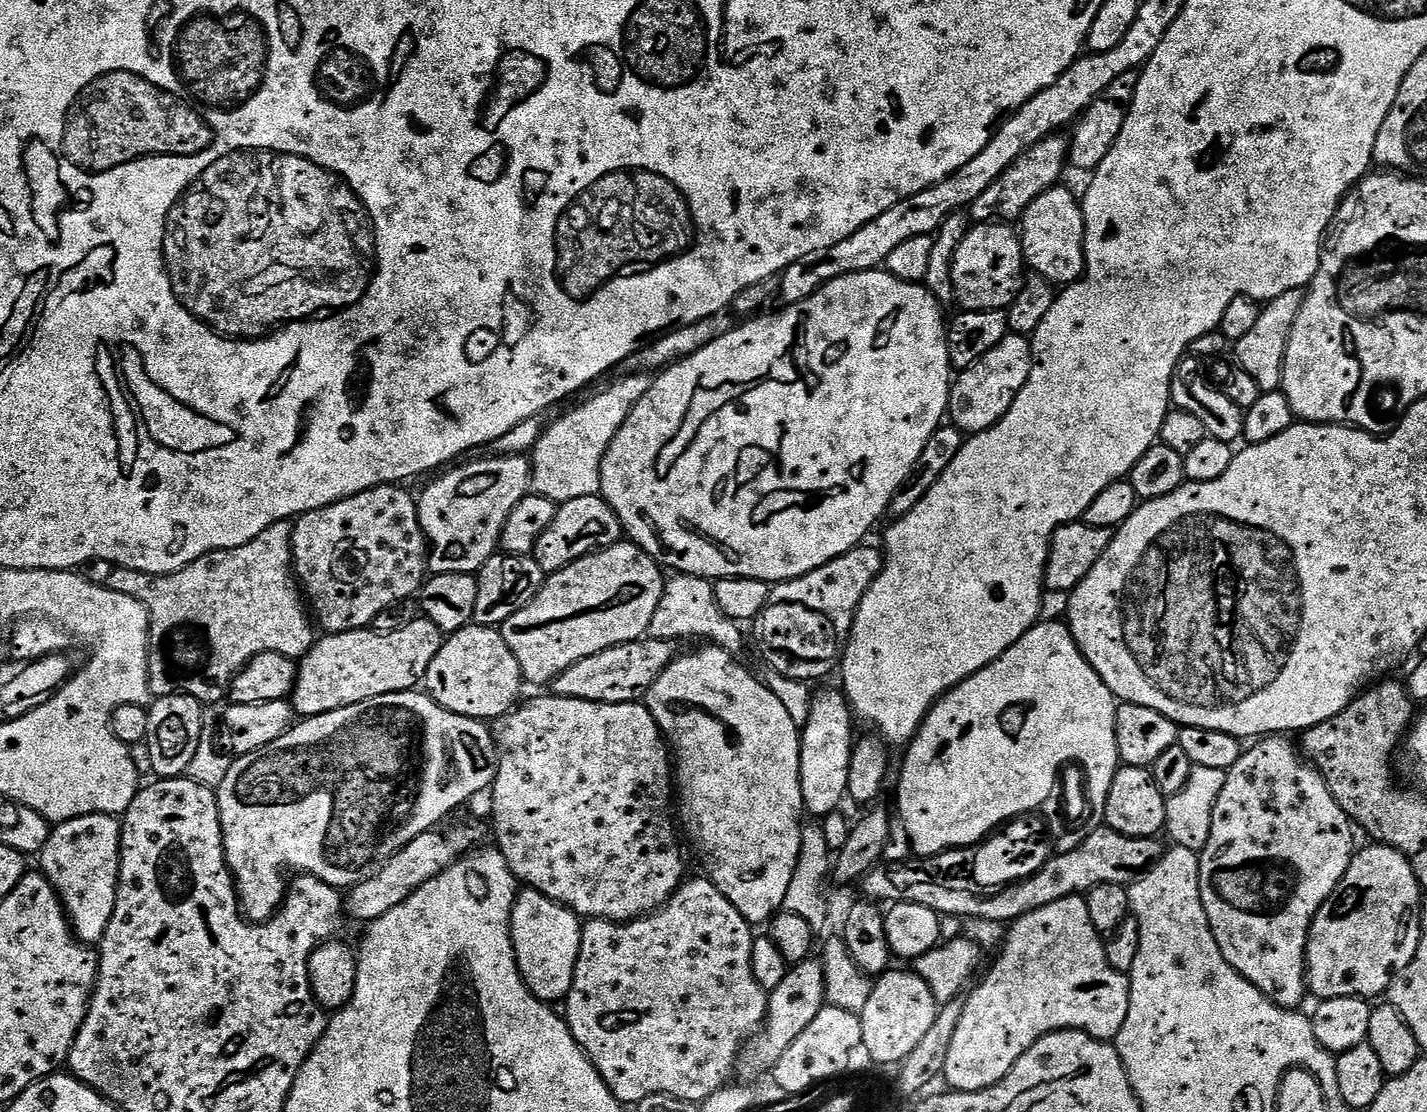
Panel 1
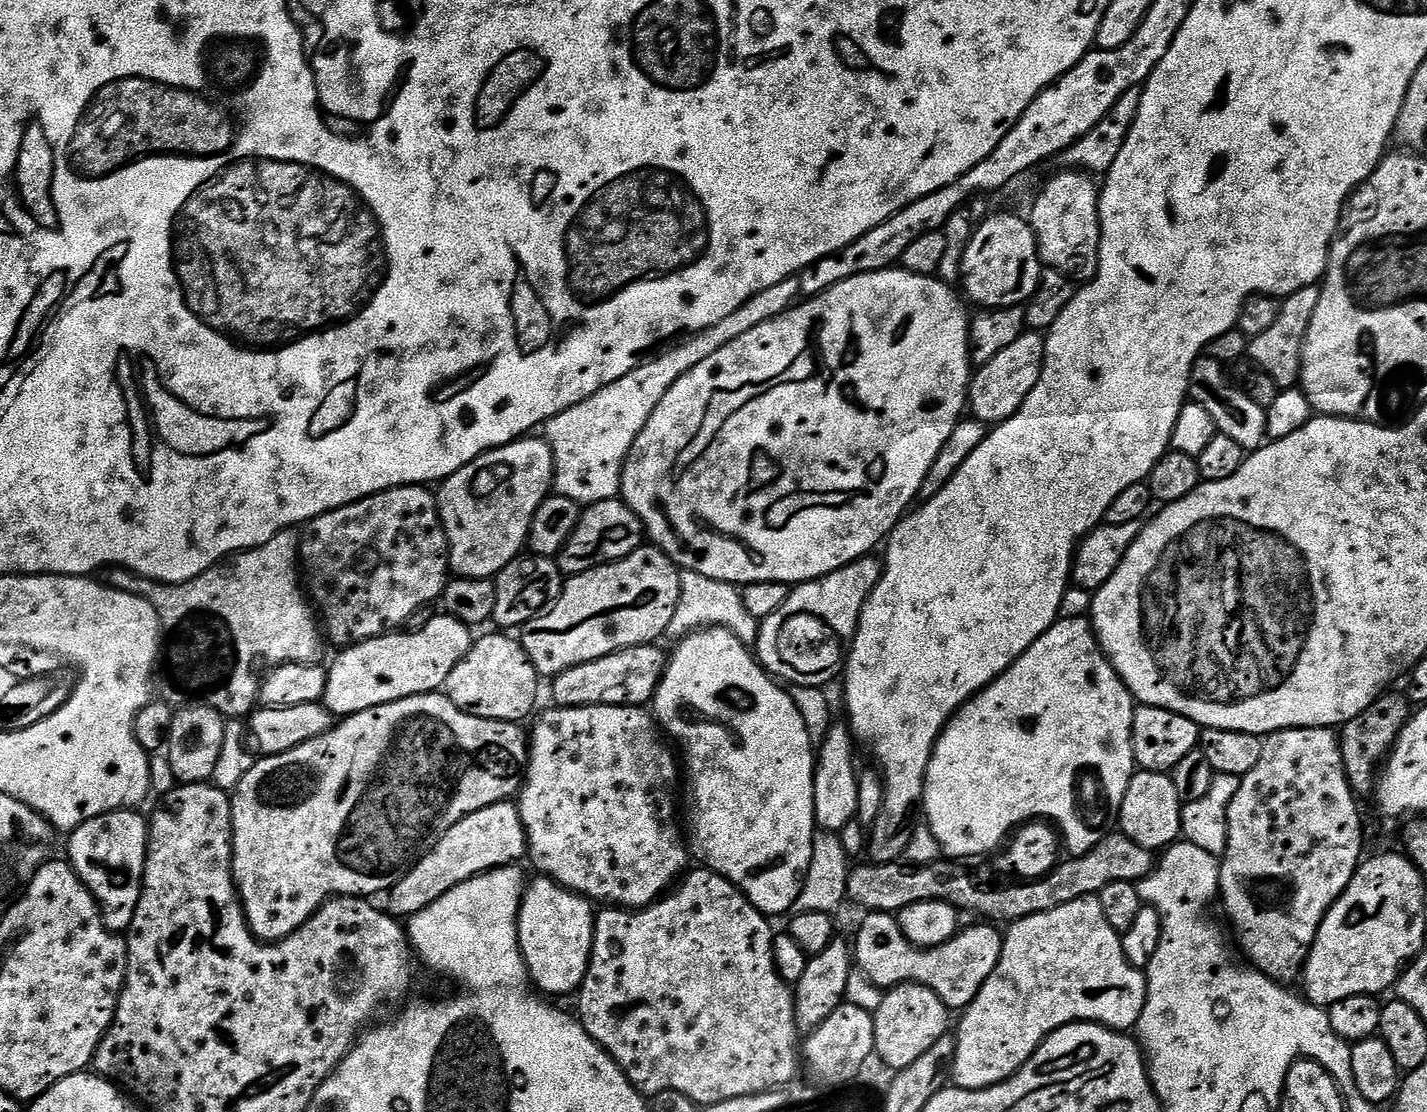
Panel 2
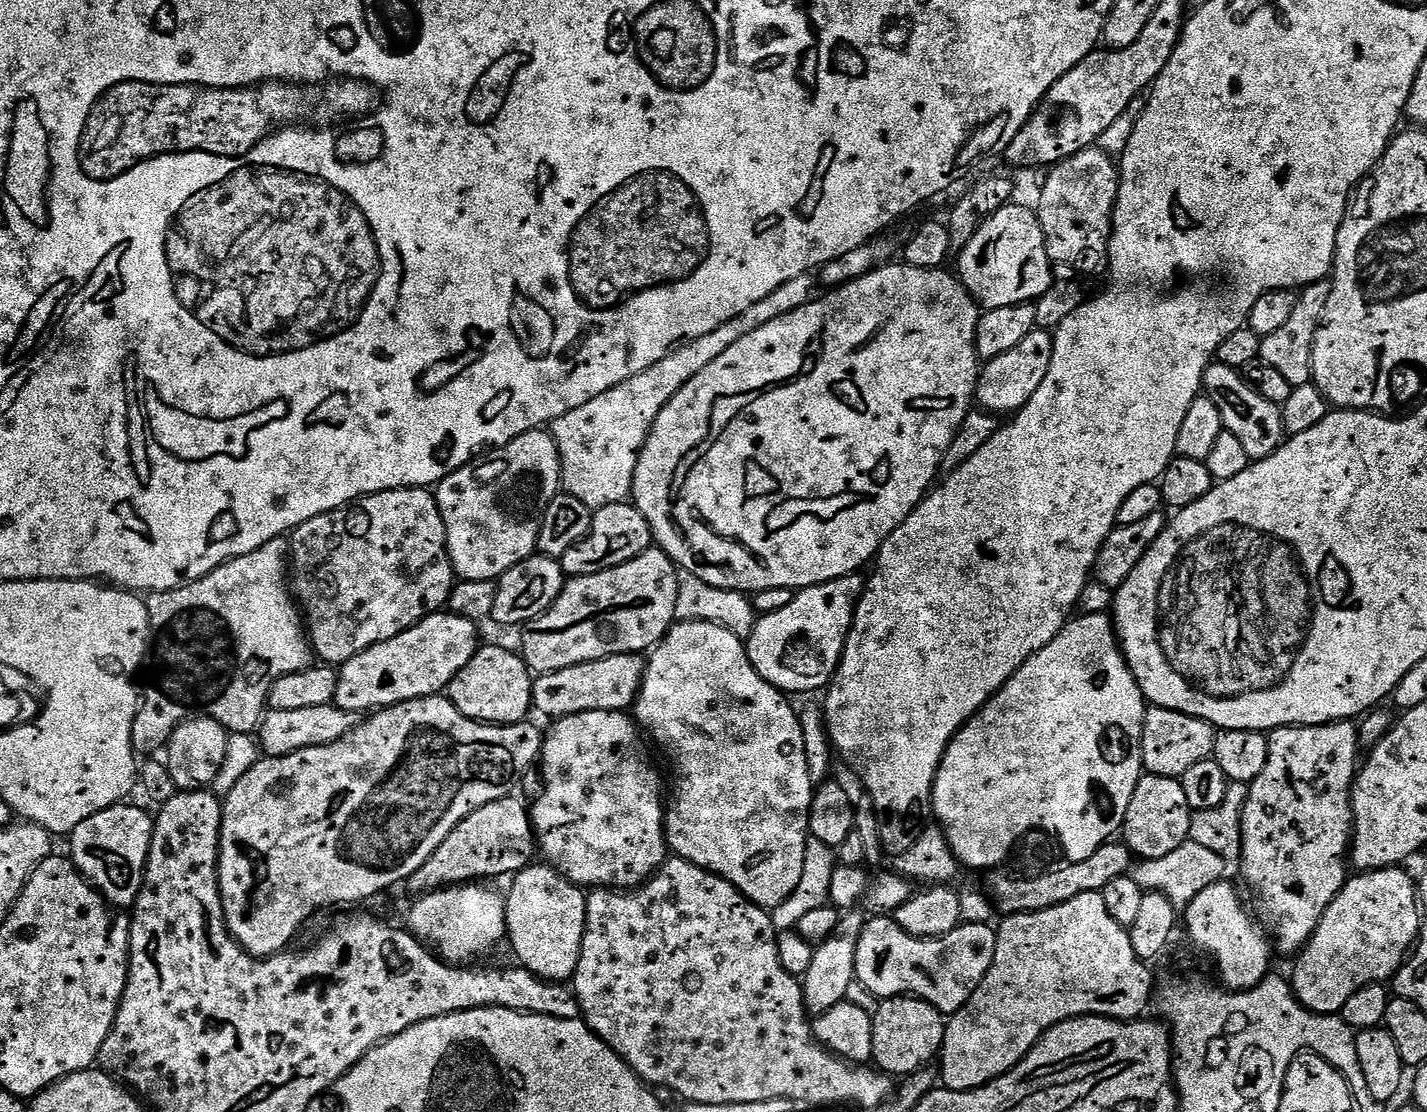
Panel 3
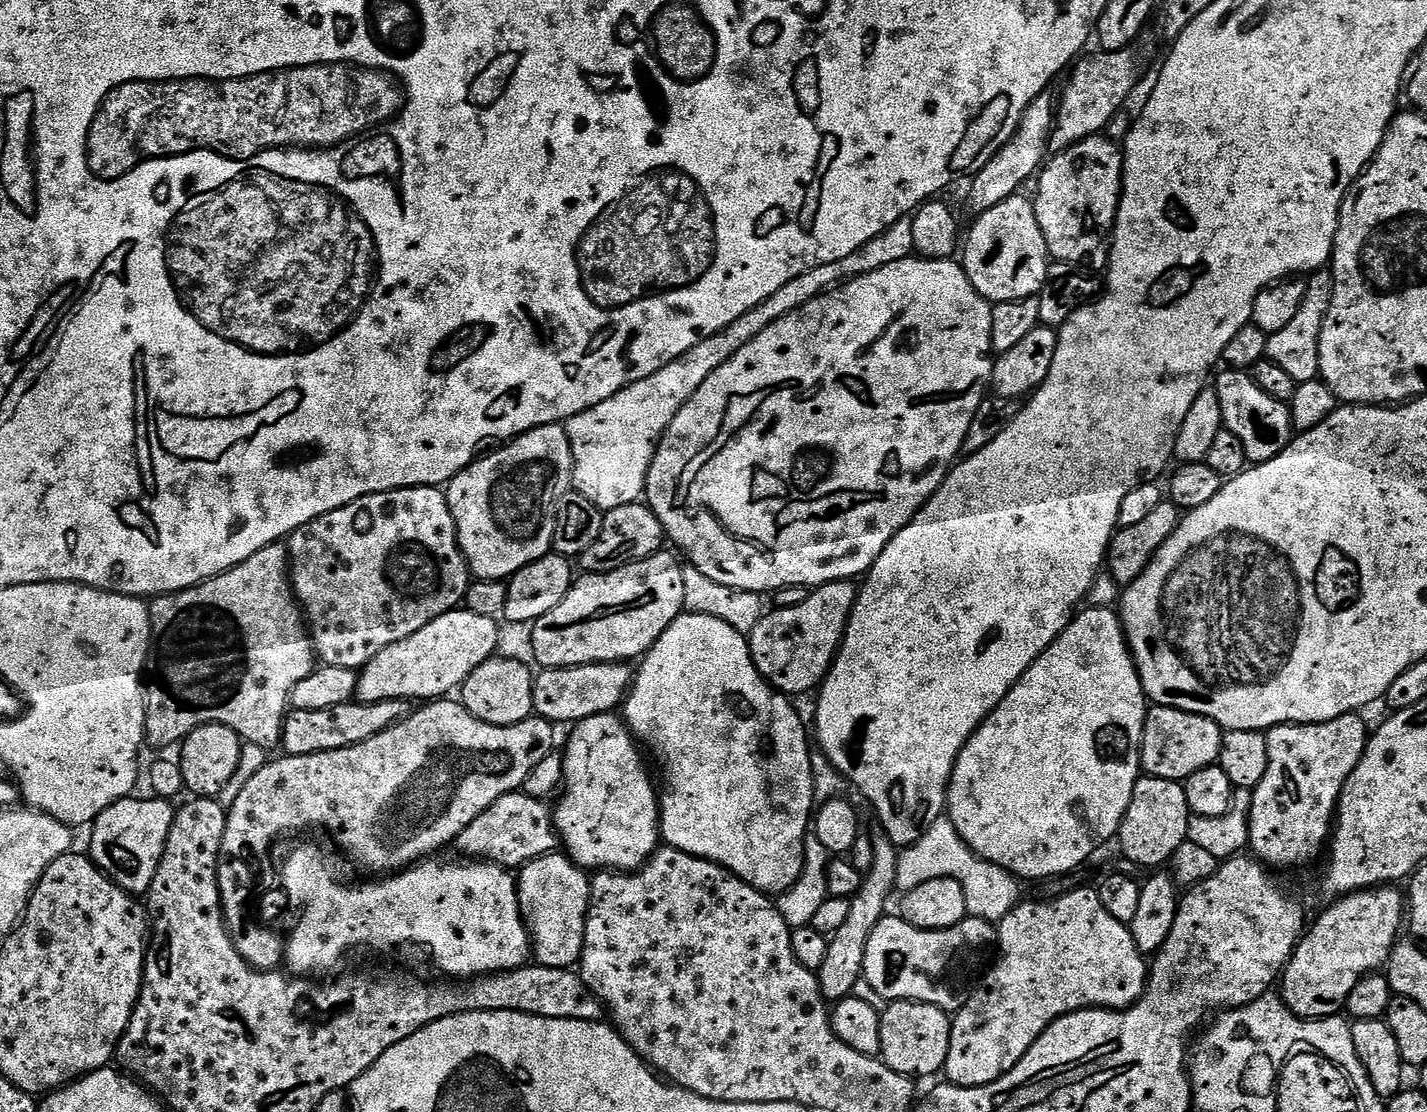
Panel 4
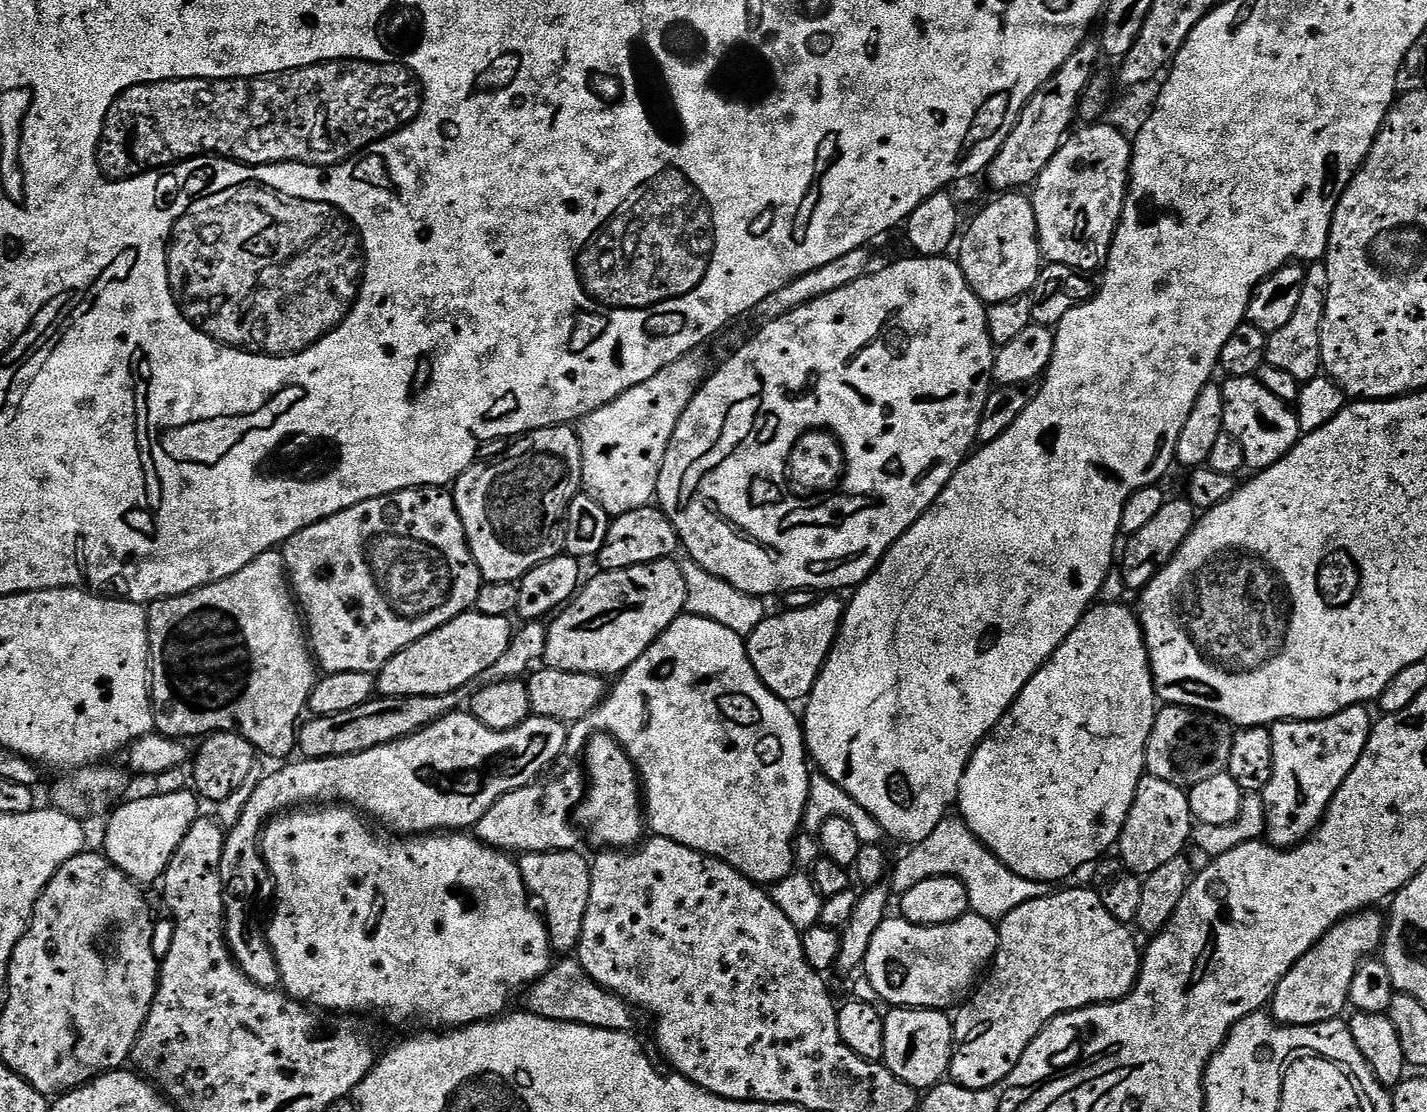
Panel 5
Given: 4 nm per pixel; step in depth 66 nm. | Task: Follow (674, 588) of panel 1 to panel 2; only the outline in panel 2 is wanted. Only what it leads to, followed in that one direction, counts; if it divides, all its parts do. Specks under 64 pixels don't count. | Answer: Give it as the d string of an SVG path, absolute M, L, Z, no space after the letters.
M681 571L678 606L674 606L674 616L670 618L670 626L667 631L669 637L683 638L702 628L721 628L734 634L738 642L752 646L755 645L760 633L760 625L761 621L756 620L754 614L746 610L737 585L706 578L706 574Z

